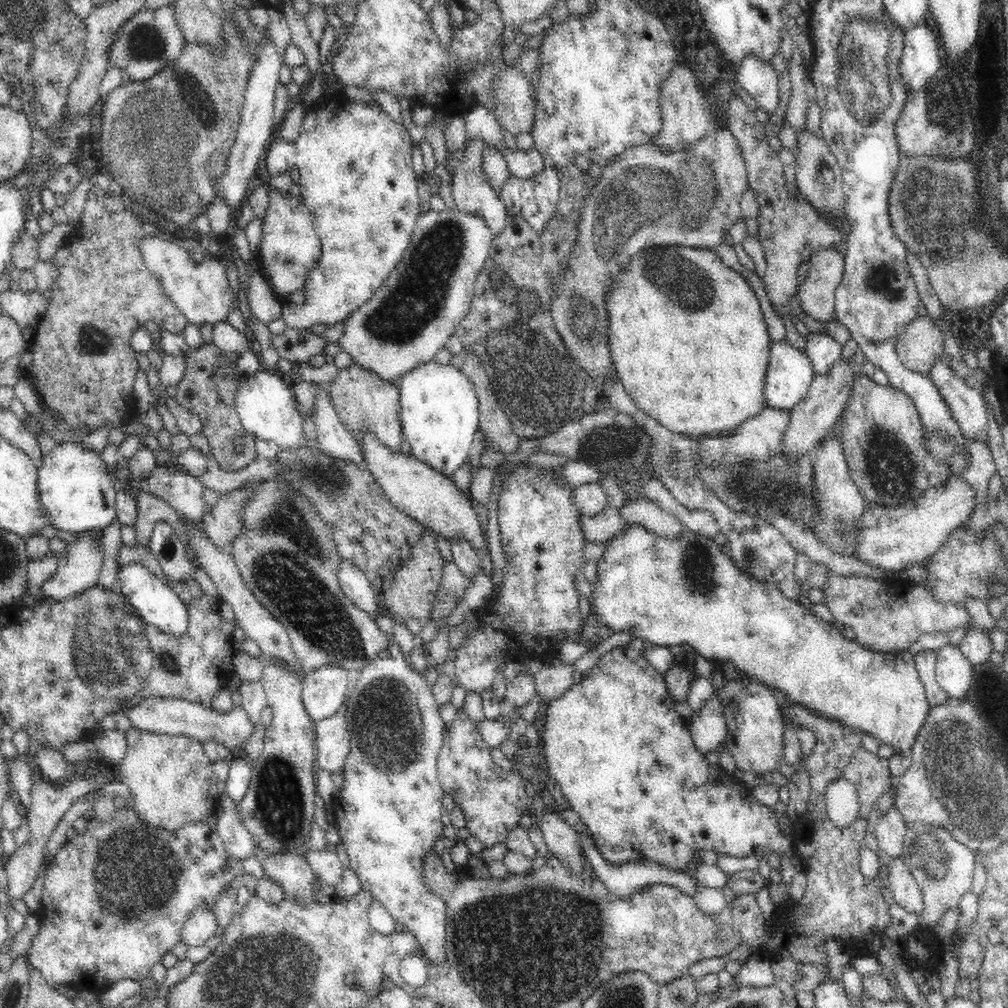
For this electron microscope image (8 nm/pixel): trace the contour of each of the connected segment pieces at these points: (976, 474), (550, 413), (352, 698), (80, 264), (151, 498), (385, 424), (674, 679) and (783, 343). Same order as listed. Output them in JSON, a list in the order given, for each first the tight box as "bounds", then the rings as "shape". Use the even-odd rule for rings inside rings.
[{"bounds":[962,438,997,507],"shape":[[[966,438],[964,442],[964,446],[971,454],[971,462],[962,474],[975,490],[975,503],[978,507],[986,504],[988,481],[997,472],[992,449],[988,442],[988,440]]]},{"bounds":[455,162,596,440],"shape":[[[574,162],[566,164],[559,171],[559,177],[559,202],[542,234],[538,234],[522,216],[508,216],[506,226],[491,242],[487,261],[476,278],[470,308],[455,330],[455,336],[465,350],[471,348],[480,354],[480,358],[484,358],[484,368],[490,376],[492,391],[496,392],[500,407],[511,421],[513,432],[524,440],[541,440],[548,434],[560,431],[563,424],[574,421],[574,413],[582,408],[586,388],[586,373],[572,359],[566,345],[562,343],[562,337],[554,328],[550,315],[548,274],[558,272],[560,262],[566,258],[564,254],[572,248],[572,240],[568,242],[562,238],[570,238],[572,230],[576,230],[576,216],[580,212],[582,200],[590,193],[596,180],[585,170],[576,167]],[[560,244],[566,246],[566,252],[558,250]]]},{"bounds":[329,634,448,965],"shape":[[[393,634],[389,638],[391,645],[361,670],[362,676],[350,689],[346,711],[350,752],[342,768],[345,778],[342,790],[334,791],[334,806],[329,811],[347,851],[350,868],[362,881],[362,890],[392,915],[398,930],[415,937],[424,959],[434,965],[444,964],[448,955],[445,923],[448,907],[446,899],[426,887],[423,872],[424,857],[443,834],[440,817],[444,792],[437,766],[446,727],[427,680],[413,668]]]},{"bounds":[23,185,189,435],"shape":[[[94,185],[93,187],[94,188],[90,190],[90,194],[88,194],[88,202],[86,202],[86,206],[84,207],[81,221],[78,223],[80,225],[80,240],[72,244],[76,250],[62,250],[60,248],[49,260],[50,263],[56,267],[58,278],[54,280],[51,290],[51,299],[47,303],[46,312],[43,314],[38,326],[34,330],[33,340],[30,342],[28,348],[30,353],[32,353],[32,364],[30,364],[30,368],[23,370],[23,375],[30,382],[42,404],[50,408],[50,410],[58,412],[58,414],[62,416],[62,420],[68,425],[70,431],[74,431],[74,433],[85,432],[87,435],[94,433],[95,430],[106,426],[106,424],[110,424],[114,429],[122,428],[122,426],[130,424],[132,418],[137,414],[136,404],[134,404],[134,396],[132,396],[132,394],[139,362],[137,361],[136,350],[134,350],[131,345],[130,336],[132,332],[134,332],[138,326],[144,324],[144,322],[153,320],[160,326],[161,330],[181,334],[185,326],[189,323],[185,314],[170,300],[170,297],[165,294],[162,285],[160,285],[160,281],[156,281],[156,279],[152,277],[150,271],[146,269],[144,261],[142,261],[142,253],[140,253],[140,249],[138,248],[140,241],[148,236],[157,236],[159,229],[154,226],[154,224],[146,221],[142,222],[142,220],[137,218],[129,209],[120,212],[109,211],[105,207],[105,191],[102,190],[100,185]]]},{"bounds":[127,486,185,549],"shape":[[[134,486],[127,489],[135,493],[137,502],[137,522],[134,525],[136,534],[136,545],[150,549],[153,529],[158,522],[166,522],[176,531],[178,537],[185,543],[185,528],[178,519],[179,514],[166,501],[158,498],[156,495],[146,493],[142,490],[136,490]]]},{"bounds":[329,363,404,451],"shape":[[[353,363],[345,369],[339,369],[329,384],[329,392],[338,418],[352,432],[352,436],[358,440],[361,438],[359,431],[366,429],[374,433],[374,437],[380,439],[390,450],[400,451],[404,429],[400,416],[400,384],[397,380],[386,380],[373,370]]]},{"bounds":[665,644,698,701],"shape":[[[687,644],[669,646],[674,656],[674,666],[665,674],[669,694],[674,701],[687,700],[688,690],[698,672],[694,666],[697,652]]]},{"bounds":[766,340,815,410],"shape":[[[776,340],[771,342],[770,358],[766,371],[766,405],[769,408],[778,410],[794,409],[794,406],[806,397],[810,386],[812,385],[815,373],[813,364],[807,353],[802,352],[800,348],[794,348],[785,340]]]}]

